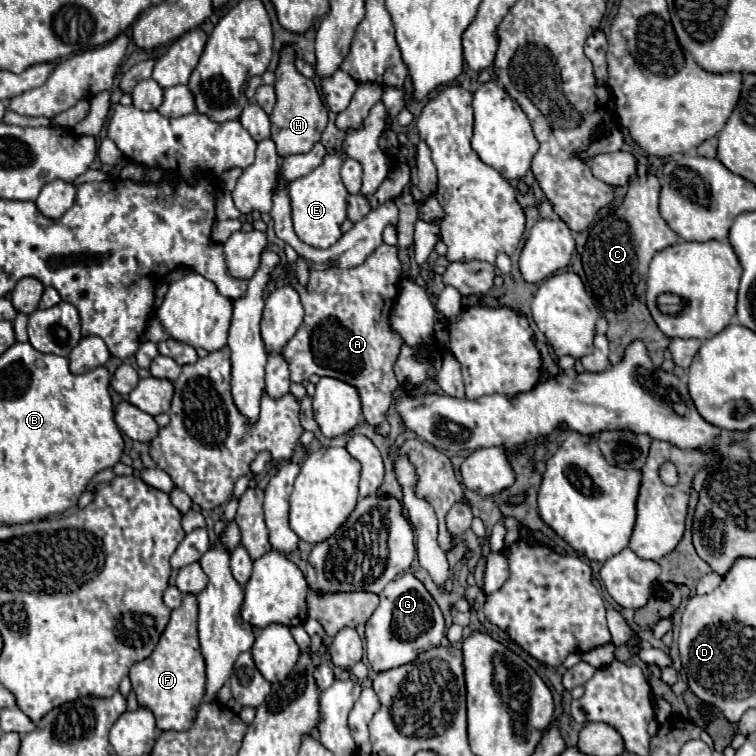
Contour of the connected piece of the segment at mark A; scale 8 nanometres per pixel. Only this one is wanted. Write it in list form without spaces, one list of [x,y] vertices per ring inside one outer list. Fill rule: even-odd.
[[[382,244],[374,254],[366,258],[364,264],[356,268],[328,268],[328,270],[310,270],[308,286],[300,286],[292,276],[292,286],[298,290],[302,306],[304,306],[304,322],[298,332],[284,346],[282,354],[290,364],[292,382],[304,382],[312,374],[340,378],[358,388],[362,398],[362,414],[368,424],[376,426],[382,434],[388,434],[386,412],[392,406],[392,394],[398,388],[398,380],[394,376],[394,362],[400,354],[400,336],[390,326],[390,312],[400,288],[400,272],[402,264],[398,260],[398,248]]]

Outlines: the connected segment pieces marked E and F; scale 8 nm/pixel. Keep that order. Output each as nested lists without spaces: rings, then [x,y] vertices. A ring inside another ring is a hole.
[[[330,152],[316,170],[312,170],[308,176],[292,180],[288,186],[288,194],[292,200],[294,232],[302,242],[314,248],[330,248],[342,236],[340,224],[346,218],[346,198],[348,198],[348,192],[340,178],[342,162],[344,160],[340,154]]]
[[[186,594],[182,606],[172,610],[170,622],[162,632],[154,652],[146,660],[136,662],[130,668],[132,690],[136,692],[138,704],[152,710],[156,726],[160,730],[188,730],[192,726],[192,720],[196,718],[198,706],[204,696],[206,672],[204,672],[204,658],[198,646],[196,616],[198,616],[196,596]]]

